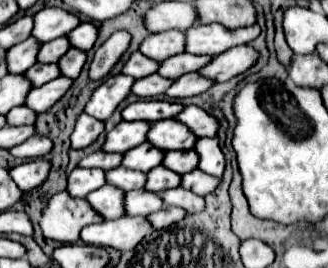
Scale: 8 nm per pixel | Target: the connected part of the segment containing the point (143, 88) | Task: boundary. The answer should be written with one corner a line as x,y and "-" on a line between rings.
149,75
143,79
137,79
133,85
133,93
139,97
157,97
163,95
167,91
167,87
171,87
171,79
165,79
161,75

